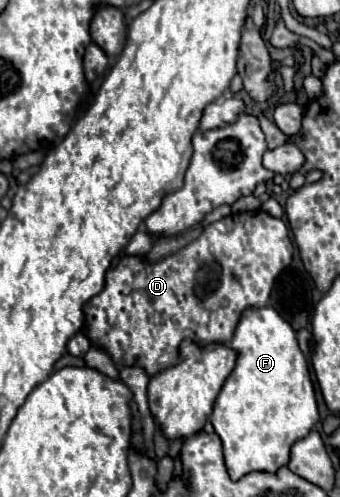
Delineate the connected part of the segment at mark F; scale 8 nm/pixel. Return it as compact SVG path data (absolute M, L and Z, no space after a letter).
M275 309L245 311L231 347L239 351L239 359L215 399L211 423L221 437L227 471L233 481L239 481L253 471L275 473L285 467L293 443L311 433L319 411L309 365L297 345L295 331Z

